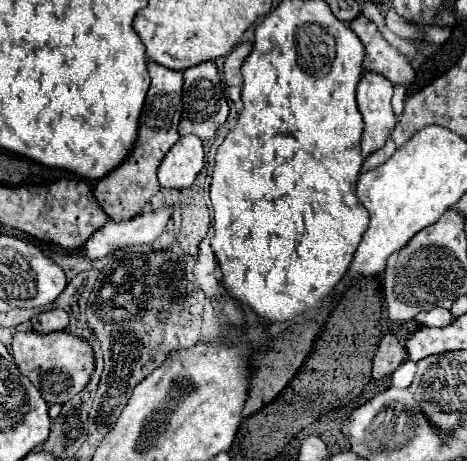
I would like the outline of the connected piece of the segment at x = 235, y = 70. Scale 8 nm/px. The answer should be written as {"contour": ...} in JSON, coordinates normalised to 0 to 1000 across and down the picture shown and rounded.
{"contour":[[[522,91],[522,95],[510,95],[497,117],[484,121],[480,130],[480,174],[488,187],[514,187],[518,182],[518,161],[514,161],[514,143],[522,134],[522,126],[535,117],[540,108],[540,95],[535,91]]]}

